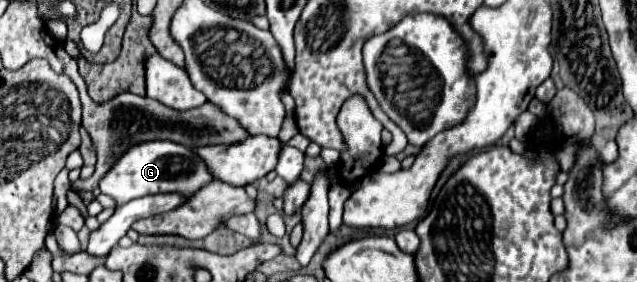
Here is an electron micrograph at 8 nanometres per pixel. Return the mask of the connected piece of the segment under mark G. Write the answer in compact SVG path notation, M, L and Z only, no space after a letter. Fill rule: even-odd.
M154 140L154 142L142 142L138 146L130 146L130 150L126 150L122 158L114 162L110 172L104 174L104 178L100 180L100 190L102 194L112 196L118 202L118 206L122 206L134 198L148 194L180 192L192 196L196 190L200 190L210 182L212 182L210 172L206 170L204 162L194 154L192 148L168 140Z

